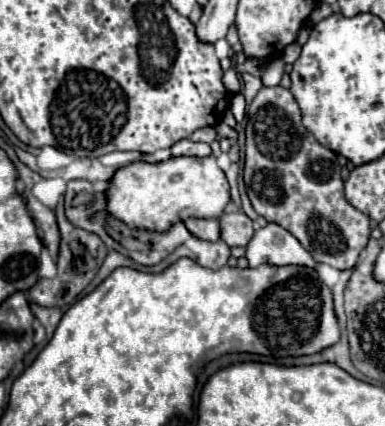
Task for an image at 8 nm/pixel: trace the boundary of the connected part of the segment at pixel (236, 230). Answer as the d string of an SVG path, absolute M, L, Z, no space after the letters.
M224 213L220 219L220 239L230 247L246 247L254 235L254 223L246 213Z

